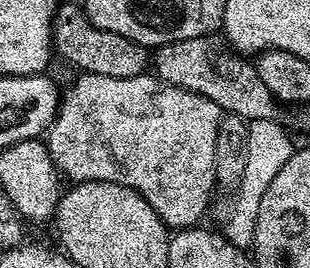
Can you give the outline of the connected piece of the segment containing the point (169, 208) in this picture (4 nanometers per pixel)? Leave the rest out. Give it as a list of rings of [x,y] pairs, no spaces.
[[[153,73],[137,75],[136,77],[100,77],[99,75],[75,74],[75,79],[61,92],[58,100],[58,112],[52,121],[49,131],[44,136],[46,148],[55,167],[63,176],[66,175],[74,183],[87,183],[88,181],[108,181],[121,187],[132,189],[156,209],[156,213],[162,218],[163,223],[170,229],[184,227],[197,227],[203,222],[202,214],[210,203],[210,194],[214,191],[214,158],[218,155],[218,130],[222,127],[224,112],[216,105],[216,101],[208,101],[208,97],[200,97],[200,93],[192,93],[183,87],[177,87],[166,83]]]

